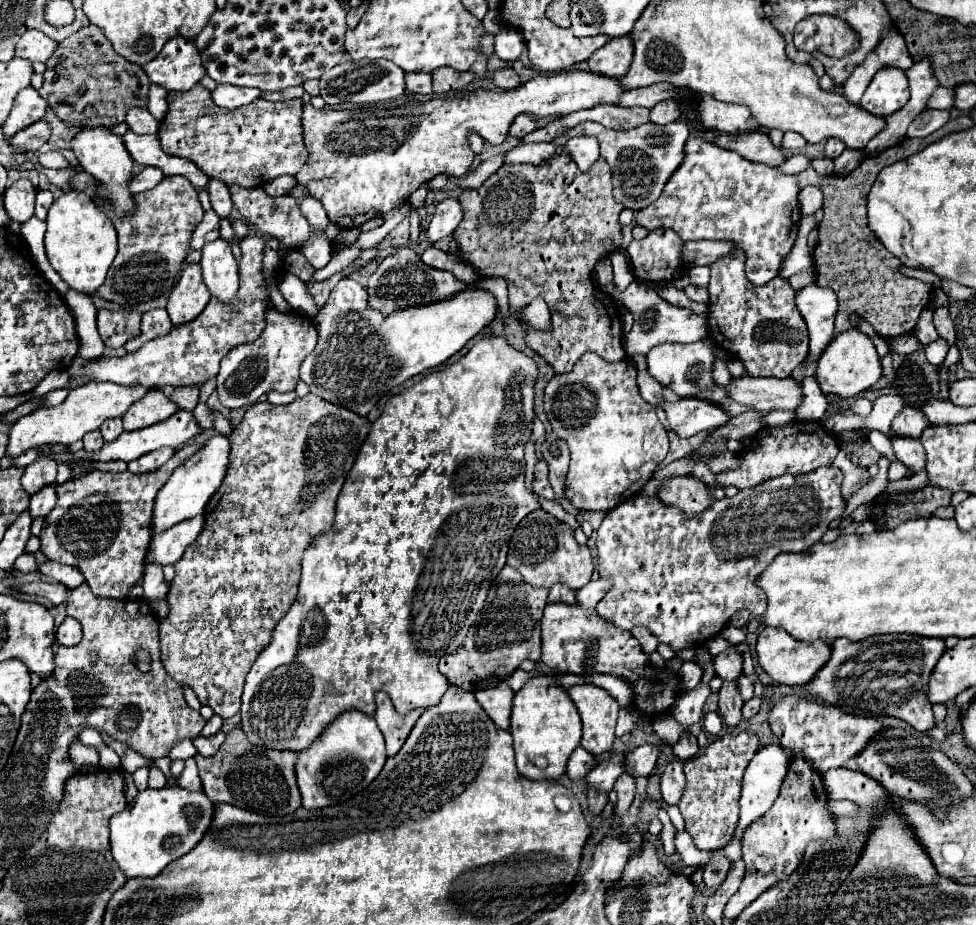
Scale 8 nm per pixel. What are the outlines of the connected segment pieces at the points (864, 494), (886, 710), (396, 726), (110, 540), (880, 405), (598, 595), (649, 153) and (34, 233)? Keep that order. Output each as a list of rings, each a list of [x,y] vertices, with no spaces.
[[[881,457],[881,459],[879,459],[879,473],[877,473],[877,477],[873,477],[871,483],[869,483],[865,489],[857,491],[855,497],[853,497],[851,501],[847,501],[847,511],[843,513],[843,517],[845,517],[845,515],[851,515],[851,513],[855,511],[855,507],[859,507],[861,503],[873,501],[879,493],[885,491],[887,483],[889,483],[889,481],[887,481],[887,469],[889,469],[889,461],[887,461],[887,457]]]
[[[883,635],[869,641],[851,643],[835,639],[829,661],[805,685],[811,697],[823,699],[825,705],[839,707],[845,713],[861,717],[897,717],[909,723],[915,731],[933,727],[933,711],[927,701],[929,677],[945,653],[943,639],[927,639],[919,635]]]
[[[379,691],[379,695],[375,695],[377,699],[377,711],[375,711],[375,721],[385,737],[385,745],[387,745],[387,757],[395,755],[399,751],[399,747],[403,747],[407,735],[411,733],[411,727],[415,725],[415,719],[423,713],[423,709],[413,711],[411,715],[397,715],[391,699]]]
[[[189,443],[157,471],[133,475],[89,471],[57,487],[57,505],[45,517],[41,529],[41,551],[47,559],[77,567],[85,583],[99,597],[125,599],[127,587],[143,577],[145,557],[151,541],[151,507],[157,491],[169,481],[175,467],[199,451],[199,443]]]
[[[881,395],[873,401],[873,411],[869,417],[863,417],[863,429],[879,429],[891,439],[891,421],[897,411],[905,407],[899,395]]]
[[[603,579],[589,581],[585,587],[581,587],[577,591],[577,605],[585,607],[585,609],[591,609],[603,599],[605,591],[607,591],[607,583],[603,583]]]
[[[581,121],[573,135],[597,137],[601,145],[601,157],[609,163],[613,173],[613,197],[619,199],[623,207],[639,211],[651,205],[661,195],[665,181],[683,161],[683,143],[689,137],[689,129],[681,121],[673,121],[663,127],[645,123],[629,131],[615,131],[595,121]]]
[[[31,217],[27,223],[21,225],[21,235],[25,239],[25,245],[29,249],[29,255],[41,271],[46,281],[49,281],[59,293],[64,296],[69,291],[69,286],[59,277],[59,274],[51,267],[48,259],[45,259],[44,235],[45,223],[37,217]]]

